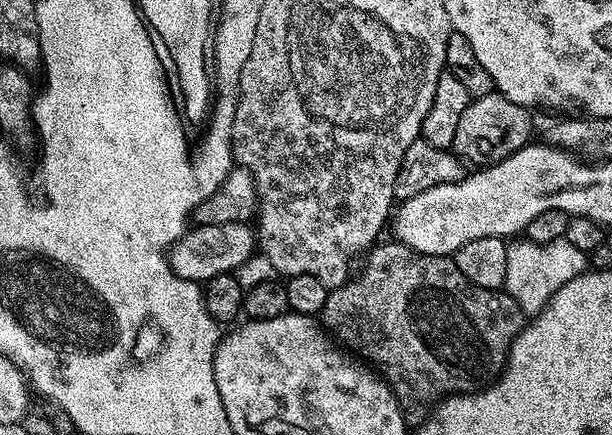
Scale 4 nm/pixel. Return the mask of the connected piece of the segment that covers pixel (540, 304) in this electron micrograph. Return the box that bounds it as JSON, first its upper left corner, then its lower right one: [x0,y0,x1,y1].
[506,240,589,316]

